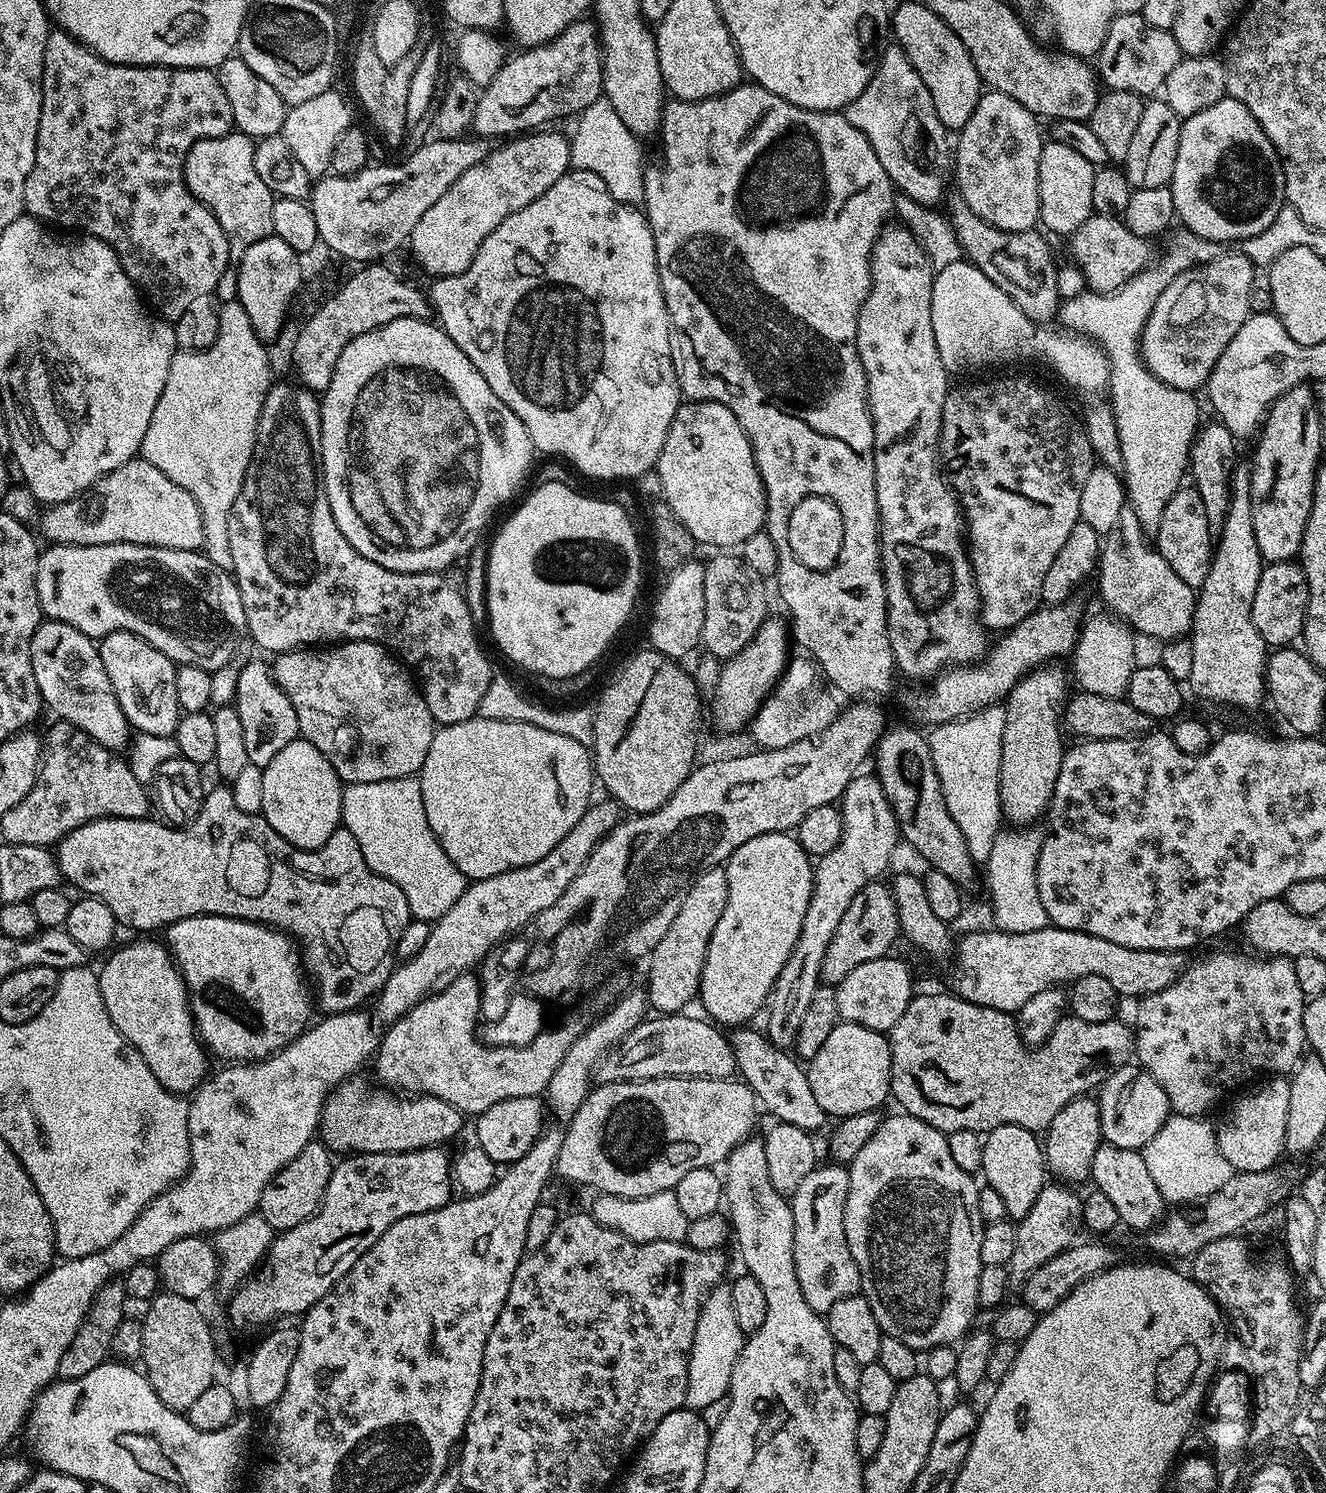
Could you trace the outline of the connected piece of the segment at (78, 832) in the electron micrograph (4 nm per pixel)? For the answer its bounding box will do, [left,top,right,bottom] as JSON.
[54,787,410,1013]

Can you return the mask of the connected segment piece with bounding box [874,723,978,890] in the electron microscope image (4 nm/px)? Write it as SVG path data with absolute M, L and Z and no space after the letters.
M900 724L893 732L891 729L881 734L874 749L874 775L896 809L896 823L900 825L903 843L912 844L929 869L946 874L960 889L968 890L976 880L977 861L968 853L968 843L962 830L958 830L958 822L954 822L950 810L946 810L942 782L936 773L927 735L920 733L919 727L908 724Z

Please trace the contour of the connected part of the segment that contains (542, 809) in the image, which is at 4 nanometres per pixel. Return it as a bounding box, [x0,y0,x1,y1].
[418,718,594,881]

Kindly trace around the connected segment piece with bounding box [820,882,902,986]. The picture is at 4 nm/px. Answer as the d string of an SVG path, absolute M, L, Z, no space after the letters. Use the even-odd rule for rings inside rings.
M873 882L866 885L846 906L846 914L842 914L842 922L838 922L838 930L834 930L834 938L830 938L830 946L826 946L826 958L822 962L820 979L833 986L842 982L850 970L862 966L862 962L870 962L874 958L882 958L893 951L896 939L901 939L900 918L892 889L887 883Z

